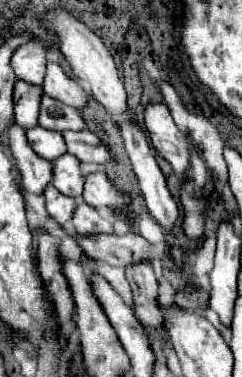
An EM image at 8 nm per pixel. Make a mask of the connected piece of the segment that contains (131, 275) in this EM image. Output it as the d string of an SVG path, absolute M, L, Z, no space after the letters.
M150 263L126 267L126 279L132 287L134 313L144 329L164 335L162 313L158 307L158 281Z

